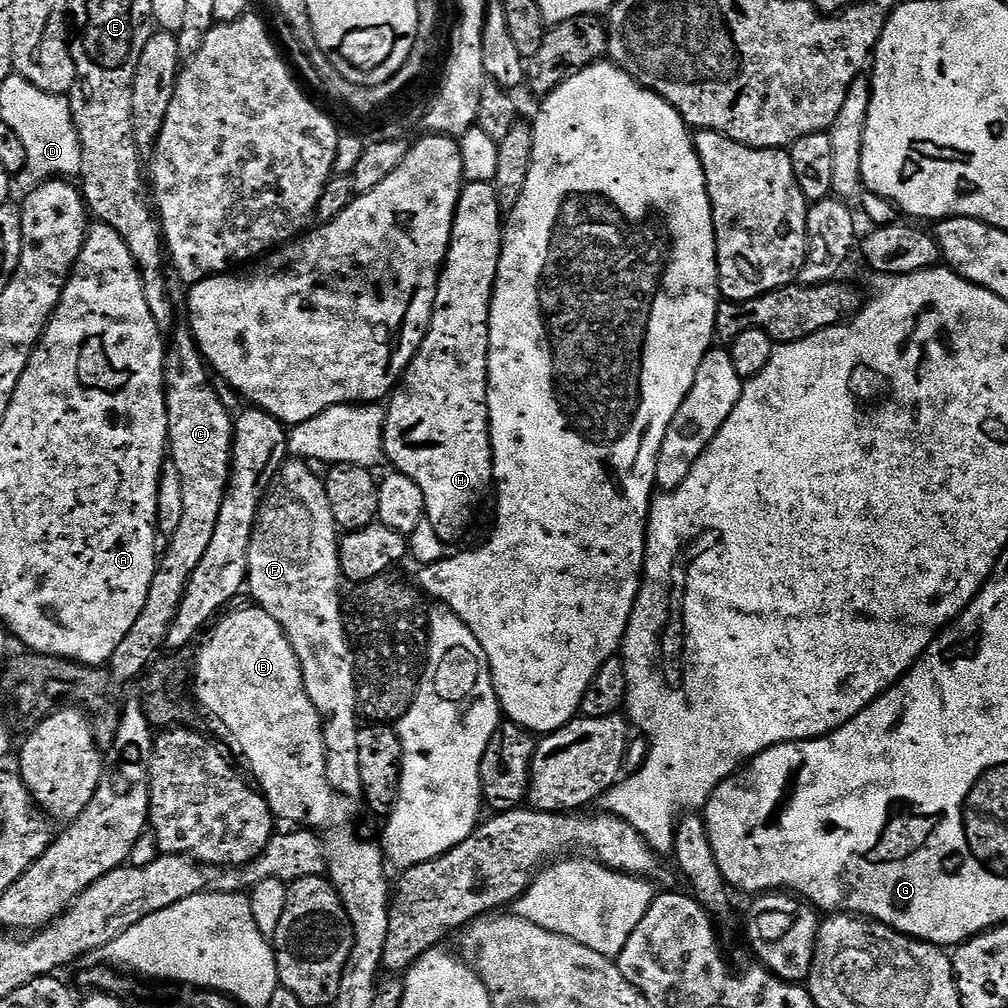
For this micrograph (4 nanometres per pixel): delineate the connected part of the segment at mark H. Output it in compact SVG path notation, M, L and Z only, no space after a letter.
M465 183L460 189L460 197L458 198L458 206L456 207L456 217L452 223L452 241L448 244L448 253L444 256L444 267L440 269L440 281L436 287L436 297L434 298L434 306L432 307L432 321L428 324L428 331L424 334L424 340L420 343L420 348L416 352L416 358L409 364L398 387L393 391L390 399L386 404L386 415L384 418L384 453L387 463L392 463L391 467L397 472L406 474L406 478L414 478L414 482L418 482L419 488L422 490L422 498L426 498L426 523L434 526L434 530L438 530L438 538L442 538L445 546L456 544L464 536L464 531L472 524L472 519L476 516L476 507L480 504L480 499L483 498L494 484L492 474L492 435L488 432L488 319L490 318L490 310L492 309L492 294L496 290L496 271L498 270L498 262L500 261L500 248L504 244L504 224L502 223L502 209L498 202L498 194L496 193L495 183Z

